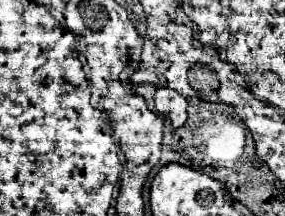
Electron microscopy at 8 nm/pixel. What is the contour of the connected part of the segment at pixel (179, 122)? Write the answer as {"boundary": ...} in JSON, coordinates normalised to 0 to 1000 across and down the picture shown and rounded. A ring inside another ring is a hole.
{"boundary":[[[551,407],[544,444],[544,500],[565,537],[586,537],[607,574],[607,593],[635,593],[656,556],[656,472],[635,435],[621,435],[600,407]]]}

